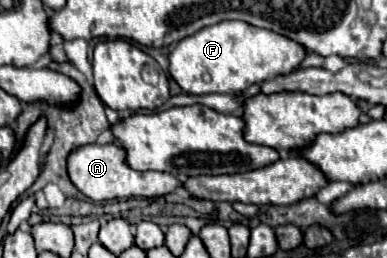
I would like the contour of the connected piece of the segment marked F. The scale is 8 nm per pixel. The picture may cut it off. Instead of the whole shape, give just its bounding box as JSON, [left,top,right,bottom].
[170,20,306,94]

